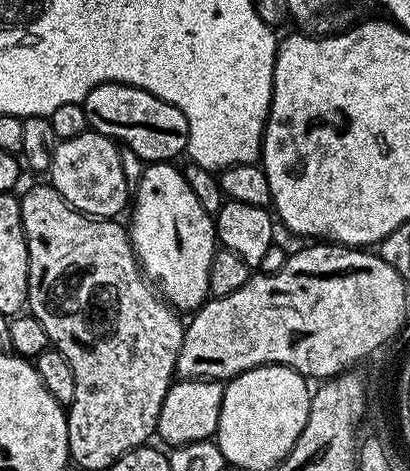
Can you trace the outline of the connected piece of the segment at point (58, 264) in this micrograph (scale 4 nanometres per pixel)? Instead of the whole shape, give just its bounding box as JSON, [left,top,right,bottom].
[20,183,185,397]

